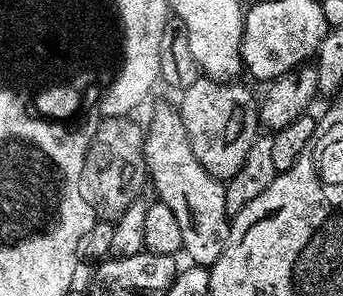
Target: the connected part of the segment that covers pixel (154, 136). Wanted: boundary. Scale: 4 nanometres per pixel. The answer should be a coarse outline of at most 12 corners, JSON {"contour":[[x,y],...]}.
{"contour":[[176,107],[145,128],[145,171],[183,252],[211,266],[231,218]]}

